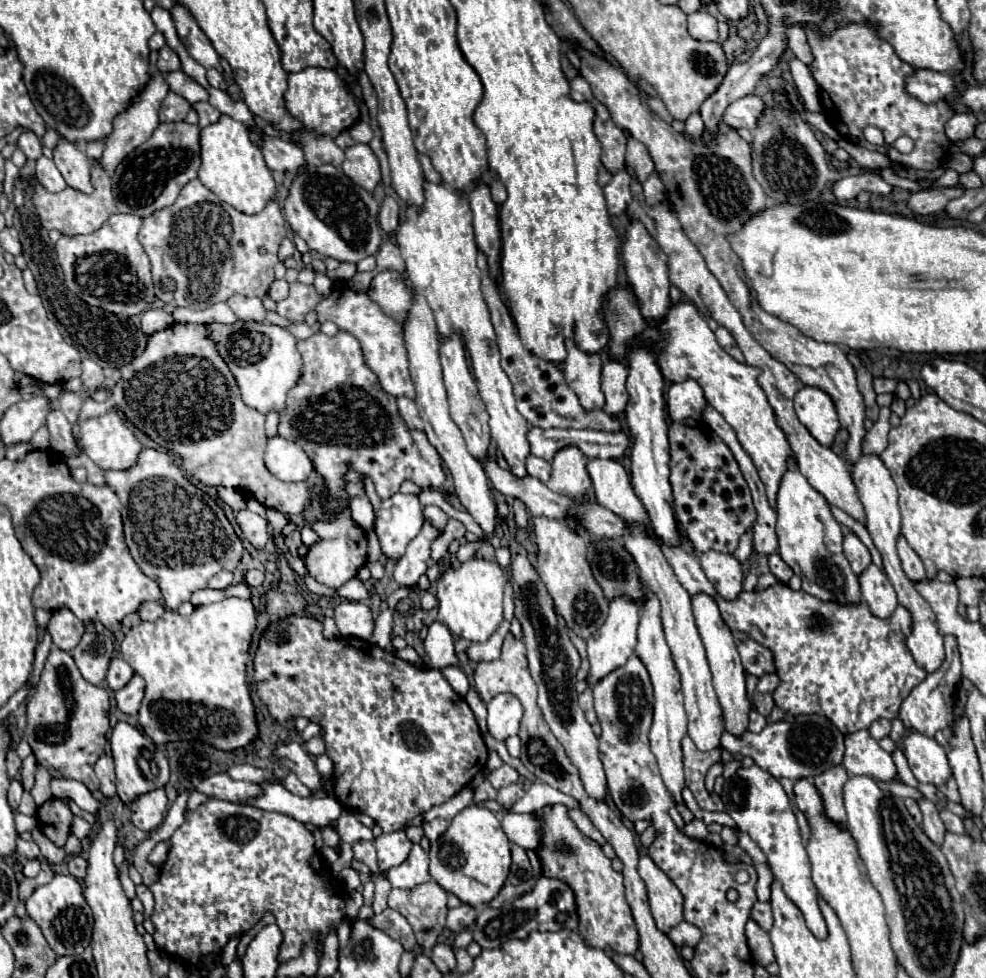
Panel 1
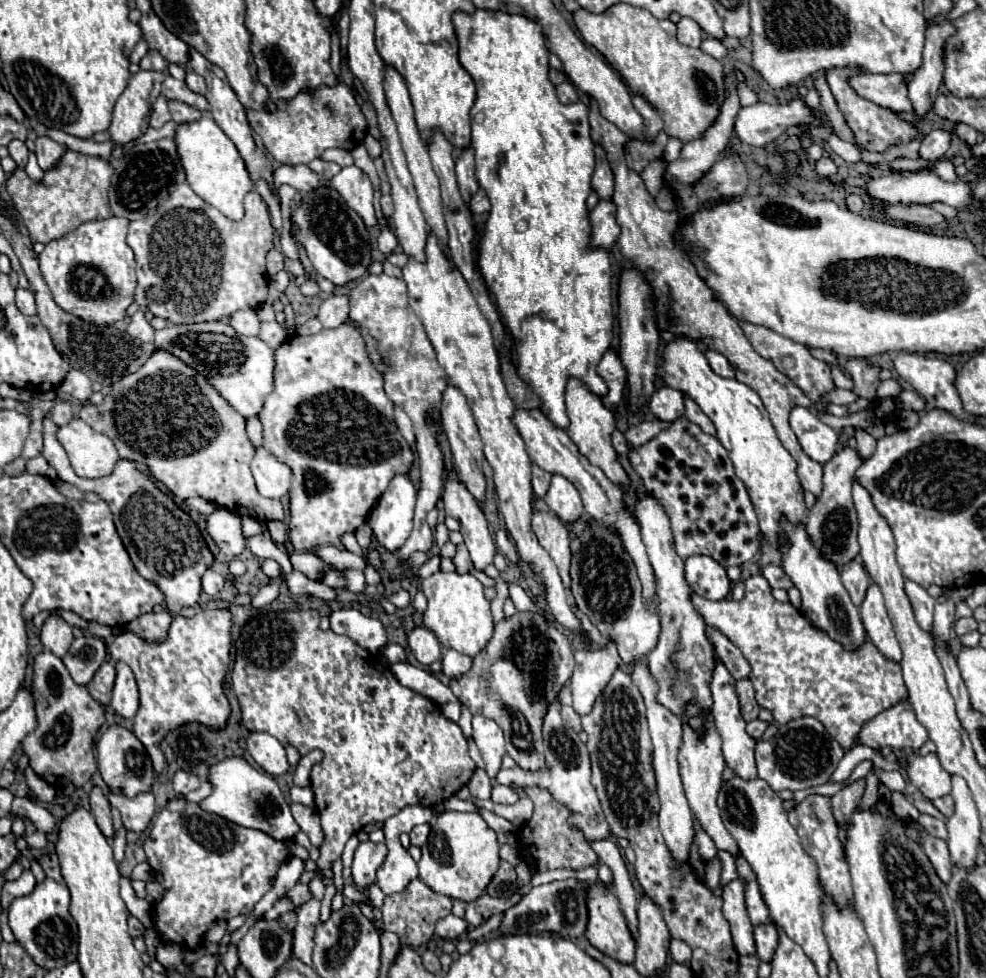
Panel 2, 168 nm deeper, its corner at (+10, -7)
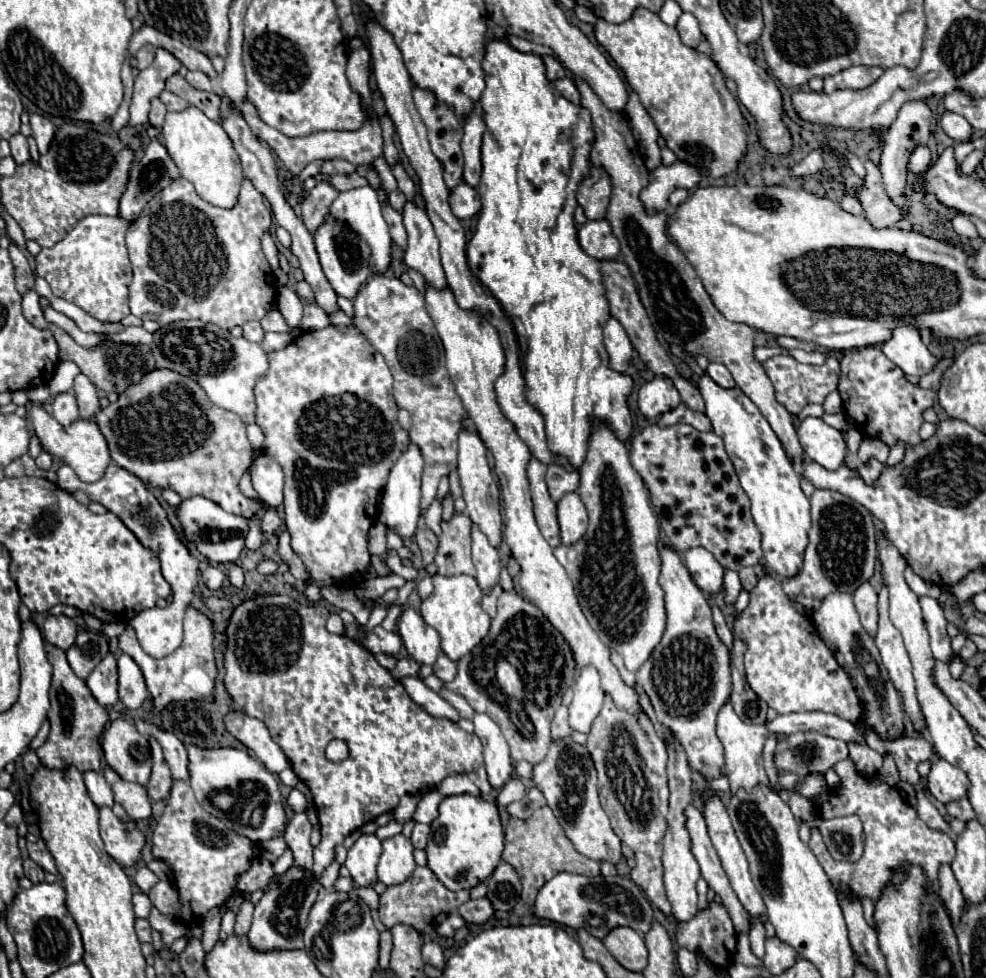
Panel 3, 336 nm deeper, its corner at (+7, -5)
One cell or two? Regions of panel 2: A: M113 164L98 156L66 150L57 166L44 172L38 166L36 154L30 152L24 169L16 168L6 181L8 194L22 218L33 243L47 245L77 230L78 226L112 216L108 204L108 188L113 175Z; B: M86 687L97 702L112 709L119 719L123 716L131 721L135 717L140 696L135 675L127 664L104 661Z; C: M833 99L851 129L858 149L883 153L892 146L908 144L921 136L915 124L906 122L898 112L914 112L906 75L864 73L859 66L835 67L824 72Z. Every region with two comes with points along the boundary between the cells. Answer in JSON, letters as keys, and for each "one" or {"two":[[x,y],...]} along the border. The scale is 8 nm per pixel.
{"A":{"two":[[24,168],[24,171],[35,181],[41,181],[45,172]]},"B":{"two":[[115,662],[115,679],[108,707]]},"C":{"two":[[863,73],[853,74],[849,78],[848,83],[851,87],[862,97],[897,112]]}}

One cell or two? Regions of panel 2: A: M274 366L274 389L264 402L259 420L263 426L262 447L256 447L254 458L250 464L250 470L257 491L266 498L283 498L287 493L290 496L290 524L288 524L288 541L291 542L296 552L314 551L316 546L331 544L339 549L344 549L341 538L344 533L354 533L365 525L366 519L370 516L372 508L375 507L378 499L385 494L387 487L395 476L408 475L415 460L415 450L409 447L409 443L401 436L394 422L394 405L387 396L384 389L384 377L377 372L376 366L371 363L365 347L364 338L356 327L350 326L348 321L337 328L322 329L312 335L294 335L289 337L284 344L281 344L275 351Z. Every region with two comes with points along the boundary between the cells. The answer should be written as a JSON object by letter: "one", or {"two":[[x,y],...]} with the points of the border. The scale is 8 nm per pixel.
{"A":{"two":[[262,447],[264,446],[276,455],[292,471],[288,493]]}}

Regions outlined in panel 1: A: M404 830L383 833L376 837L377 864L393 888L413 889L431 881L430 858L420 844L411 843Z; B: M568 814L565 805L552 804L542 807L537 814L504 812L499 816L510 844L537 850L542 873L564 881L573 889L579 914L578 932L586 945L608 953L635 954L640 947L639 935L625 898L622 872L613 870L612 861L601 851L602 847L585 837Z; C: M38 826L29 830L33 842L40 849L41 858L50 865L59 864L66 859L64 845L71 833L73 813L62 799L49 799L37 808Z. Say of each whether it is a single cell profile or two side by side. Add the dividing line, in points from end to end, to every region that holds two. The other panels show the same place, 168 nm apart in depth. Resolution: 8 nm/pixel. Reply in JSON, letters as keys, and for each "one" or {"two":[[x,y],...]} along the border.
{"A":{"two":[[414,844],[400,863],[391,866],[383,873]]},"B":{"two":[[536,814],[536,817],[541,822],[541,838],[537,849]]},"C":{"two":[[38,826],[46,836],[56,844],[63,846]]}}

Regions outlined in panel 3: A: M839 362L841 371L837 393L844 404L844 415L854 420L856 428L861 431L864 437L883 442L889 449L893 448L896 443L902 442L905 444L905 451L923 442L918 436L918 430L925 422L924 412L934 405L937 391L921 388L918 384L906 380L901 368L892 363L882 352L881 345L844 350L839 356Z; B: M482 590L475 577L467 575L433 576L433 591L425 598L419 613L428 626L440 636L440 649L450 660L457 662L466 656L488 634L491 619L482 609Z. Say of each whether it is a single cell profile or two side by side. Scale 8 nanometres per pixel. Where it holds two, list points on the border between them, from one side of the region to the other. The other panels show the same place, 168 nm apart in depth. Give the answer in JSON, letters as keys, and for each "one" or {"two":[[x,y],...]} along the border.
{"A":"one","B":"one"}

